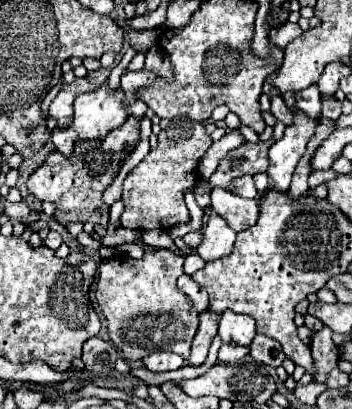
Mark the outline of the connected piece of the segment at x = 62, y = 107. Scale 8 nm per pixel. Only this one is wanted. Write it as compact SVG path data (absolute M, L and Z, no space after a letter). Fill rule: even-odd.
M76 78L72 84L62 84L60 92L56 94L56 98L52 100L52 106L50 106L50 116L54 116L58 120L58 126L66 126L66 122L72 122L74 98L80 92L94 92L94 88L98 88L98 86L92 84L88 78Z

